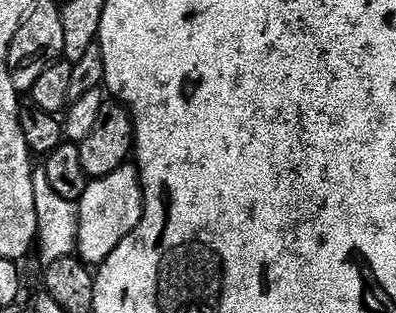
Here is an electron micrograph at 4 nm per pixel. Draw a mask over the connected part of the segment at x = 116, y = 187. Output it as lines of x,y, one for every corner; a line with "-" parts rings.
127,164
116,168
103,178
87,181
84,196
78,201
79,208
79,234
77,257
81,258
87,266
97,268
102,265
112,252
140,224
142,219
142,181
138,175
138,167

